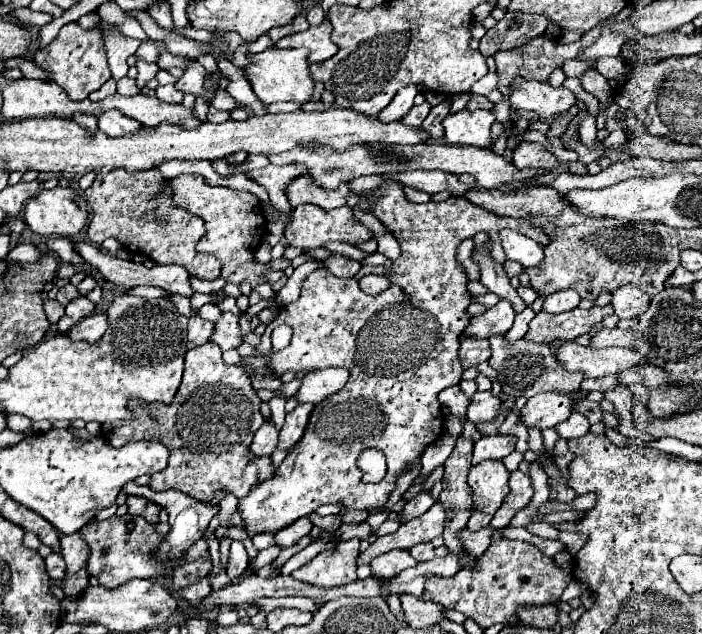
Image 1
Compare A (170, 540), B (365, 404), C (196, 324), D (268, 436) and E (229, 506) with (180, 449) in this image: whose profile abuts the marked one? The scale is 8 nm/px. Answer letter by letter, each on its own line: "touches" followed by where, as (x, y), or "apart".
A: touches (178, 490)
B: touches (258, 484)
C: touches (199, 345)
D: touches (251, 443)
E: touches (234, 495)

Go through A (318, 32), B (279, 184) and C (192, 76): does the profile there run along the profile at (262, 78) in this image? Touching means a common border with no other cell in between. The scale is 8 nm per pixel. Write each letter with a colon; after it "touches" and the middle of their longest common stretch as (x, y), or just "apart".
A: touches (295, 48)
B: apart
C: apart

